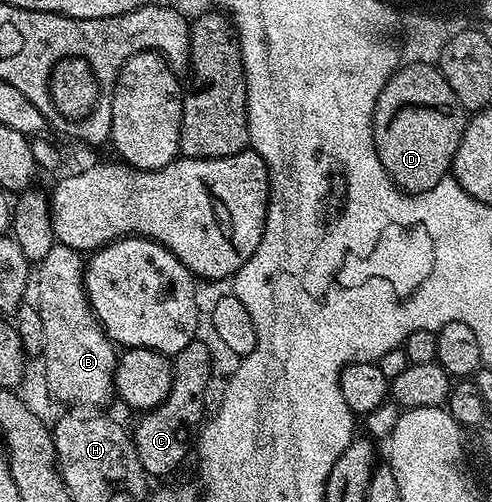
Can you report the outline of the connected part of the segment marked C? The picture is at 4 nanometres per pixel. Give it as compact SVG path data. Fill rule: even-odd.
M194 339L183 347L183 351L172 354L173 378L171 379L171 391L163 403L159 403L155 408L142 412L140 414L141 422L138 423L137 429L132 430L133 442L139 455L139 463L143 463L146 474L150 478L165 477L168 473L173 473L185 461L185 456L190 456L194 448L198 430L206 420L205 413L205 396L209 393L209 380L213 377L213 353L207 346L201 342L201 339Z

